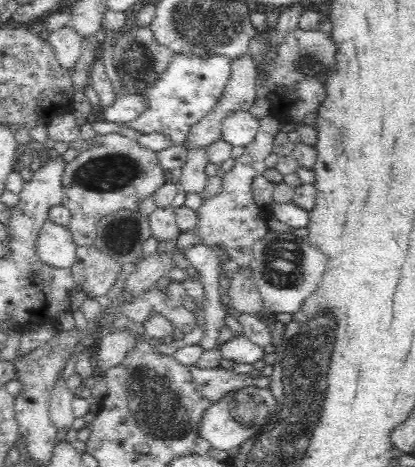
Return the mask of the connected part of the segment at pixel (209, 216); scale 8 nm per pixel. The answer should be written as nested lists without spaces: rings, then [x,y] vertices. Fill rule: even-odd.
[[[271,116],[258,120],[259,127],[254,140],[244,147],[243,154],[235,158],[232,169],[222,176],[222,188],[211,199],[203,200],[203,204],[196,211],[198,218],[196,245],[207,248],[221,248],[220,275],[233,279],[241,270],[249,270],[254,259],[252,247],[265,238],[268,229],[268,212],[262,210],[253,198],[253,179],[257,175],[264,175],[265,158],[273,153],[275,136],[279,132],[280,121]]]

